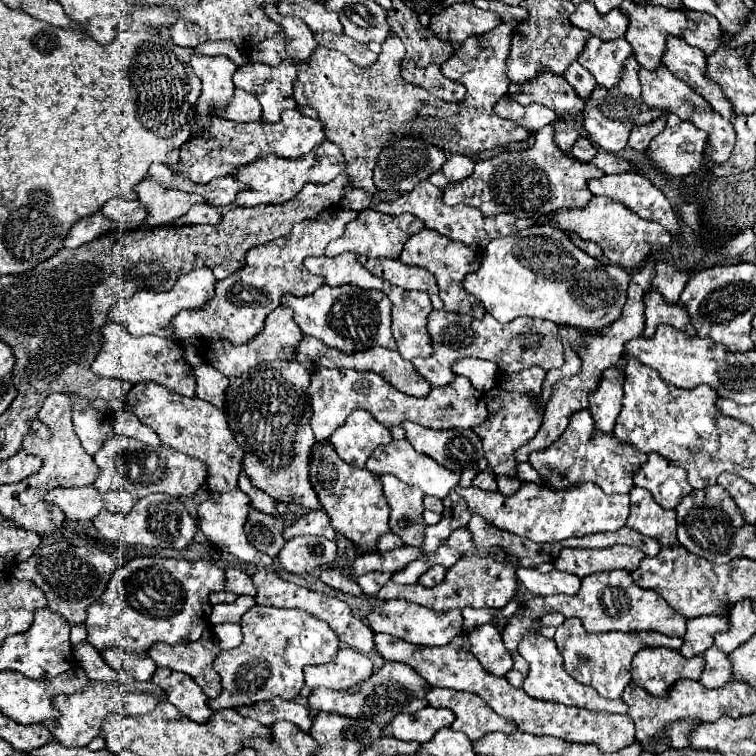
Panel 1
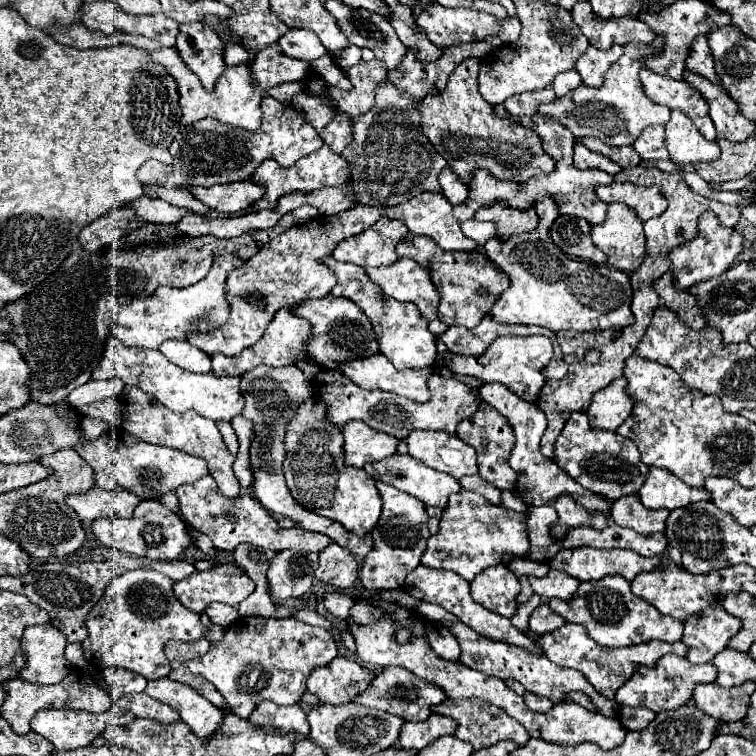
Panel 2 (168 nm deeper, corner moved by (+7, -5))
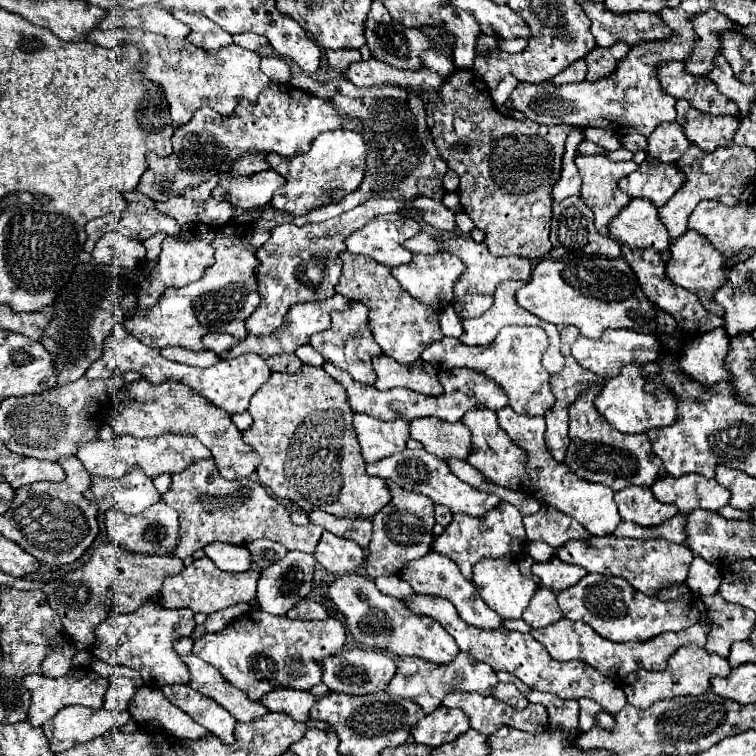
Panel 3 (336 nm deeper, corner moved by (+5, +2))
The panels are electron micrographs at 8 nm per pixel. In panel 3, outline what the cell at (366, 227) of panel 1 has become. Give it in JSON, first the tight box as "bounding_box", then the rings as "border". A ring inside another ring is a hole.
{"bounding_box":[346,213,418,267],"border":[[[388,213],[372,219],[366,227],[352,233],[346,239],[346,247],[350,253],[362,253],[388,267],[406,265],[412,261],[412,251],[404,249],[402,243],[418,233],[418,221],[400,213]]]}

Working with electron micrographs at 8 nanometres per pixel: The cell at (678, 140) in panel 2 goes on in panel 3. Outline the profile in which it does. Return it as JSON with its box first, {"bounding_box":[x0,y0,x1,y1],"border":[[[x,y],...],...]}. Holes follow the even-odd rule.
{"bounding_box":[676,99,740,151],"border":[[[686,99],[677,100],[676,111],[676,121],[684,124],[686,137],[700,149],[714,151],[718,147],[732,145],[732,137],[740,125],[738,117],[706,115],[706,113],[693,108]]]}

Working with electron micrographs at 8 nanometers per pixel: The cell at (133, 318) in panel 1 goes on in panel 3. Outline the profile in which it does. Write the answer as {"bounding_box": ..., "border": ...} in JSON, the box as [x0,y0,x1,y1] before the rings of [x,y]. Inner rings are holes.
{"bounding_box":[124,223,262,351],"border":[[[228,223],[220,227],[212,243],[216,249],[216,263],[204,273],[202,279],[182,289],[166,289],[146,315],[136,311],[132,317],[126,317],[124,325],[130,335],[150,347],[164,349],[168,345],[178,345],[190,351],[204,351],[206,347],[202,345],[202,337],[208,333],[226,333],[244,341],[248,337],[246,319],[262,301],[256,283],[258,257],[250,239],[252,223]]]}

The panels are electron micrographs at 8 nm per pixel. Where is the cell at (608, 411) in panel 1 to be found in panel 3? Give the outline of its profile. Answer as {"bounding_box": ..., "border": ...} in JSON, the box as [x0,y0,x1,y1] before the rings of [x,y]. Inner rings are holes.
{"bounding_box":[596,365,676,433],"border":[[[626,365],[618,377],[606,381],[600,397],[596,399],[596,407],[602,417],[622,433],[646,433],[650,429],[668,427],[676,419],[674,403],[674,395],[666,395],[666,391],[662,391],[662,395],[644,391],[642,375],[638,375],[638,367],[634,365]]]}

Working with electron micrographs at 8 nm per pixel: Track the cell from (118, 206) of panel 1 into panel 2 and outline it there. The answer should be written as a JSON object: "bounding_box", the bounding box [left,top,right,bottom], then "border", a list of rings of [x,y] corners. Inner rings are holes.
{"bounding_box":[128,196,188,224],"border":[[[142,196],[134,202],[130,202],[128,206],[136,212],[136,216],[142,222],[160,222],[160,224],[178,222],[188,212],[186,208],[176,208],[176,206],[170,206],[164,200],[150,198],[150,196]]]}

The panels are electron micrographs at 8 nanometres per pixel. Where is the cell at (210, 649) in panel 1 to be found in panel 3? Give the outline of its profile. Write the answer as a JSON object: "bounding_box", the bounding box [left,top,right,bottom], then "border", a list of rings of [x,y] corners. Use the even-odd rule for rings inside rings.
{"bounding_box":[174,637,266,721],"border":[[[182,637],[174,641],[174,649],[182,657],[182,661],[190,669],[190,687],[200,691],[202,695],[208,695],[218,705],[222,705],[236,721],[254,721],[262,715],[266,715],[266,707],[262,707],[260,701],[248,699],[248,695],[240,689],[236,689],[232,683],[228,683],[220,671],[206,661],[198,659],[192,653],[192,639]]]}

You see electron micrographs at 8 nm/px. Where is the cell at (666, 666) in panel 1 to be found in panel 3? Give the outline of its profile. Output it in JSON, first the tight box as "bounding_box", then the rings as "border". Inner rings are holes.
{"bounding_box":[622,645,732,709],"border":[[[686,645],[686,647],[680,647],[670,657],[668,667],[664,671],[638,669],[622,681],[622,689],[624,689],[630,705],[634,705],[638,709],[648,709],[648,707],[652,707],[654,701],[660,701],[660,699],[672,699],[672,697],[680,697],[680,695],[702,695],[710,689],[712,677],[726,677],[726,675],[730,675],[730,669],[732,667],[730,667],[728,659],[714,655],[714,653],[706,653],[700,647]]]}

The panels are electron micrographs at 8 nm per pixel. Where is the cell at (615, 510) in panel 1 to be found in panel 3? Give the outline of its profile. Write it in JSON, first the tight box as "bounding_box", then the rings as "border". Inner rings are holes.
{"bounding_box":[434,503,528,581],"border":[[[500,503],[496,509],[488,511],[484,517],[470,517],[470,515],[454,515],[452,523],[444,529],[440,537],[434,541],[434,551],[448,555],[462,571],[462,575],[472,581],[472,567],[482,557],[504,557],[504,555],[522,555],[526,553],[528,539],[524,535],[522,515],[510,503]]]}

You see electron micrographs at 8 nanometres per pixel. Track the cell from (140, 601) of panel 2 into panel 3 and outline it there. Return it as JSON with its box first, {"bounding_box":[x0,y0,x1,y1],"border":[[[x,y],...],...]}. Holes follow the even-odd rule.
{"bounding_box":[92,599,194,689],"border":[[[148,599],[132,613],[110,613],[96,629],[92,653],[96,659],[102,659],[110,665],[136,669],[148,687],[160,689],[172,683],[188,685],[190,671],[174,651],[172,643],[174,639],[190,637],[194,625],[194,613],[190,609],[162,609],[156,599]]]}

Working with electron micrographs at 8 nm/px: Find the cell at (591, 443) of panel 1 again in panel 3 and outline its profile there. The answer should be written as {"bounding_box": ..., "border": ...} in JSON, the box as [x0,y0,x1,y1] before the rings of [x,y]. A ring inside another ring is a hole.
{"bounding_box":[564,383,666,491],"border":[[[590,383],[590,387],[586,389],[586,393],[582,393],[570,407],[570,447],[566,451],[566,459],[564,463],[582,479],[586,481],[594,481],[594,483],[602,483],[606,487],[610,487],[612,491],[620,491],[628,485],[646,485],[652,487],[656,479],[666,477],[666,469],[662,467],[662,461],[654,455],[652,451],[652,443],[648,439],[648,435],[626,435],[620,433],[618,429],[610,427],[606,423],[606,419],[602,419],[602,415],[598,415],[598,409],[594,407],[594,399],[600,395],[602,385],[598,383]]]}

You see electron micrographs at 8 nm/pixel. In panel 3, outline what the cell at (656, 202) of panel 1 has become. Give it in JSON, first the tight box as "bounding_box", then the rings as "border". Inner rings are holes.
{"bounding_box":[618,157,686,207],"border":[[[646,157],[638,171],[620,179],[618,187],[630,197],[644,197],[650,199],[656,207],[662,207],[684,183],[686,175],[678,171],[676,165],[662,163],[654,157]]]}

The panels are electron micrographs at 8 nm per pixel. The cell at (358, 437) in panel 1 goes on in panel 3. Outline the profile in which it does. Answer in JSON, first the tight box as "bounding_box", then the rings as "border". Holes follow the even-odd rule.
{"bounding_box":[354,415,410,463],"border":[[[354,415],[354,429],[366,463],[376,463],[384,457],[402,453],[410,439],[410,425],[404,419],[378,421],[368,415]]]}

